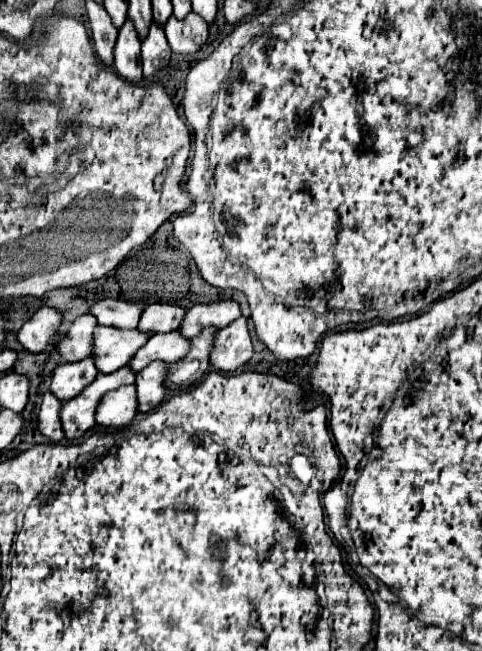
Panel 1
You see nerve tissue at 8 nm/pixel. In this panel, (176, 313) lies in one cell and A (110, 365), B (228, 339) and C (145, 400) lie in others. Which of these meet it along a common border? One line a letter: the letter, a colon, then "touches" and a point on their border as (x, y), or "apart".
A: touches (142, 331)
B: apart
C: apart

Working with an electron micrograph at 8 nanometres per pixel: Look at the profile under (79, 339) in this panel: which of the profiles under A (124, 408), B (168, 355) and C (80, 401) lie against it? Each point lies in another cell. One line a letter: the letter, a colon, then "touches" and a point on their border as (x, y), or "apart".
A: apart
B: apart
C: apart

